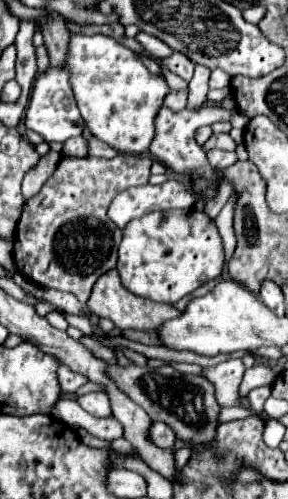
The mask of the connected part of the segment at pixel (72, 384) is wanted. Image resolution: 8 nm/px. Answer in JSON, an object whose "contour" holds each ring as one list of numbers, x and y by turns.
{"contour":[[59,365,57,369,57,379,59,379,59,387,63,389,63,393,75,393,83,383,87,383,85,375,73,373,69,367]]}

